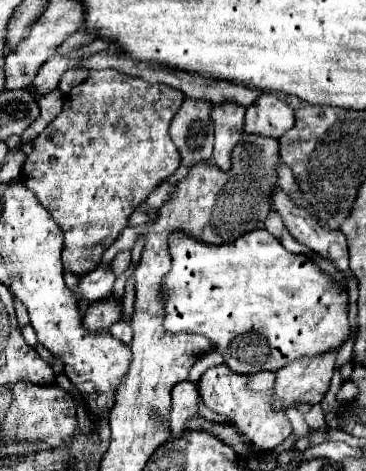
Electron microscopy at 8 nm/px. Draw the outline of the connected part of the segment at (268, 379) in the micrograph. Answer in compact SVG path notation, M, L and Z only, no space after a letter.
M257 373L249 377L249 385L255 391L265 391L275 385L275 373Z

